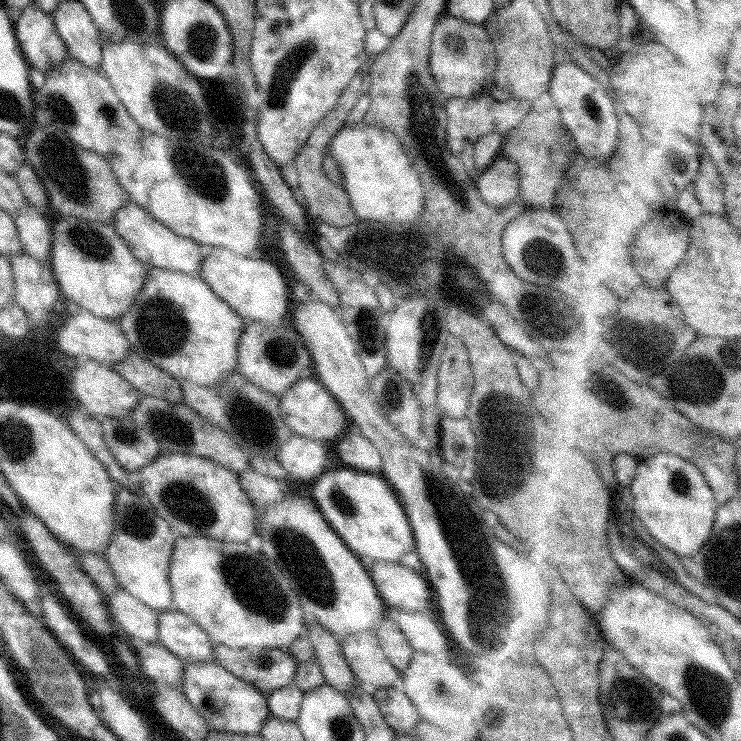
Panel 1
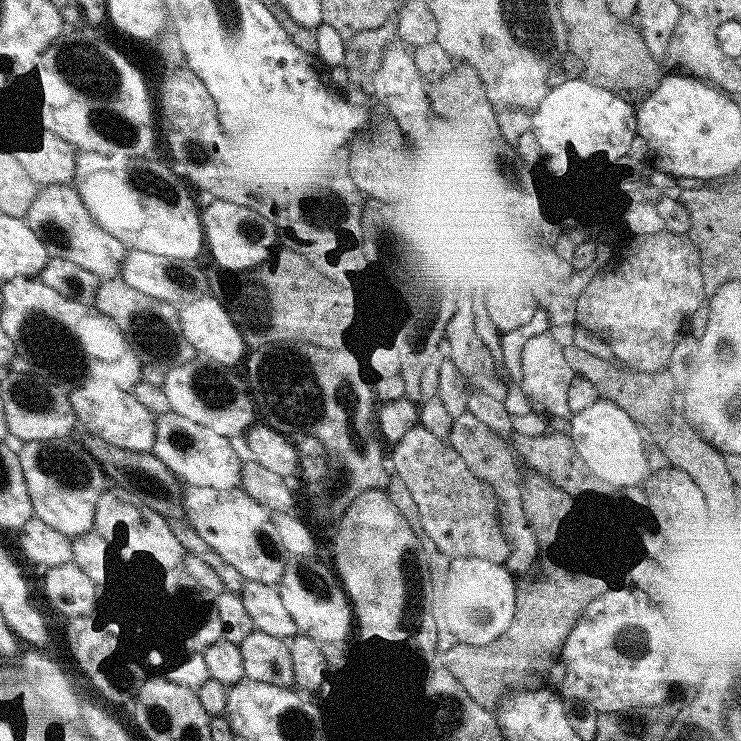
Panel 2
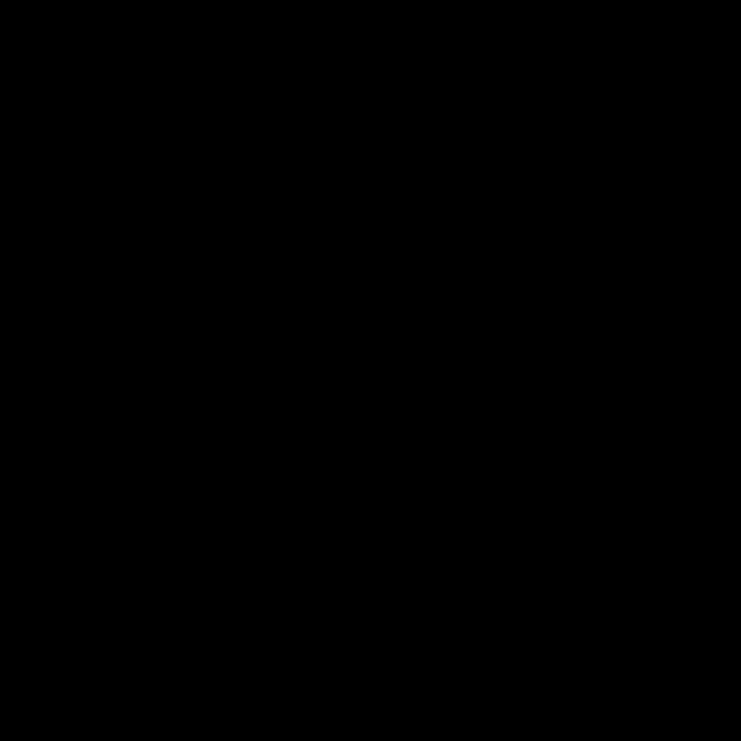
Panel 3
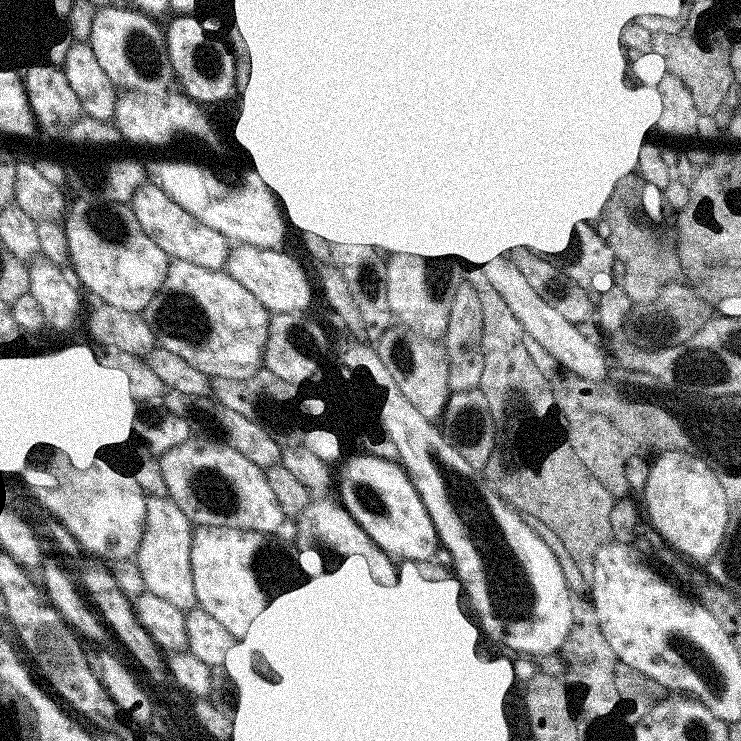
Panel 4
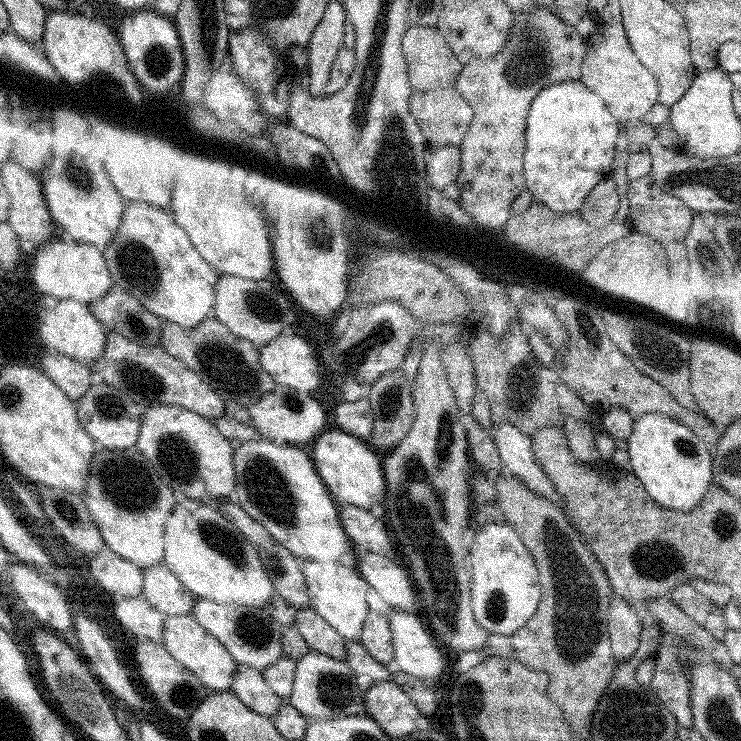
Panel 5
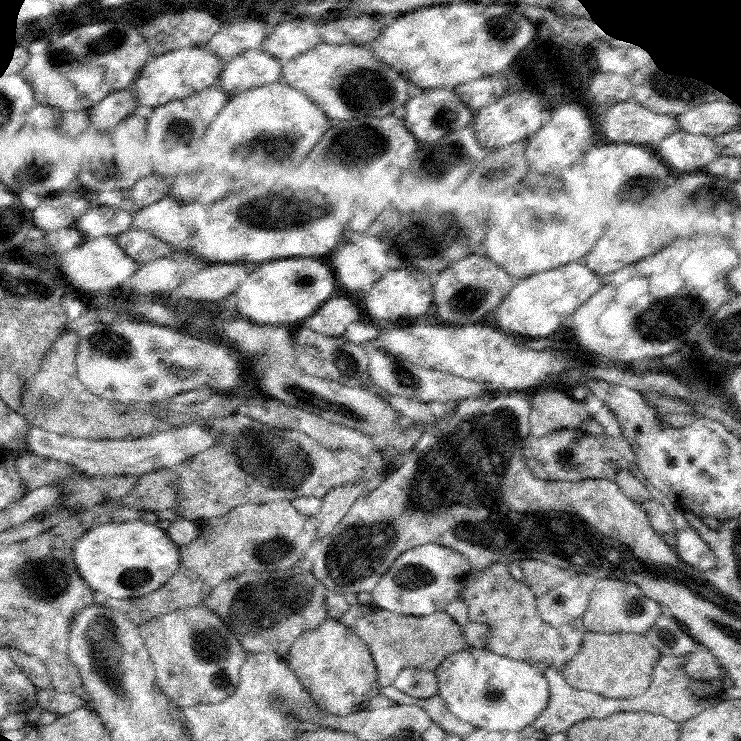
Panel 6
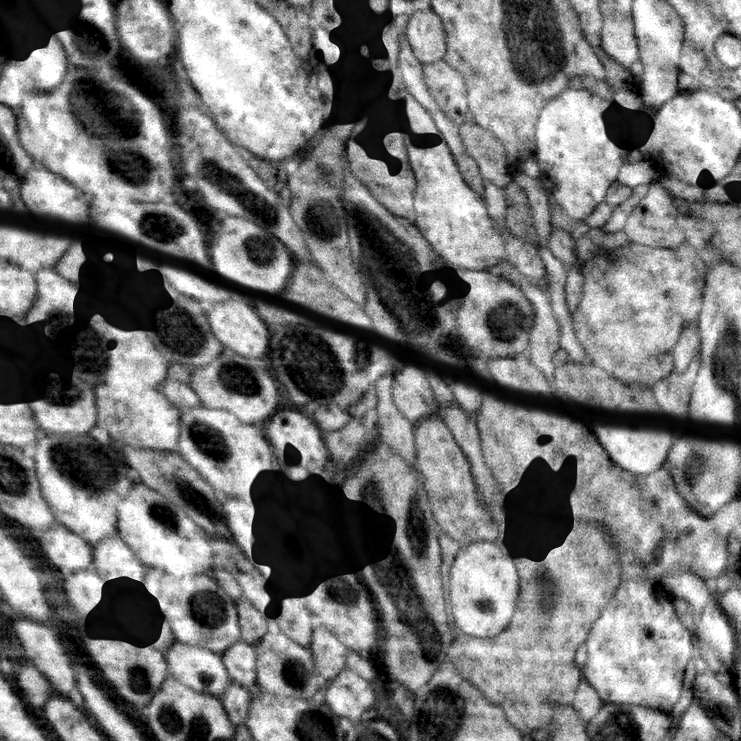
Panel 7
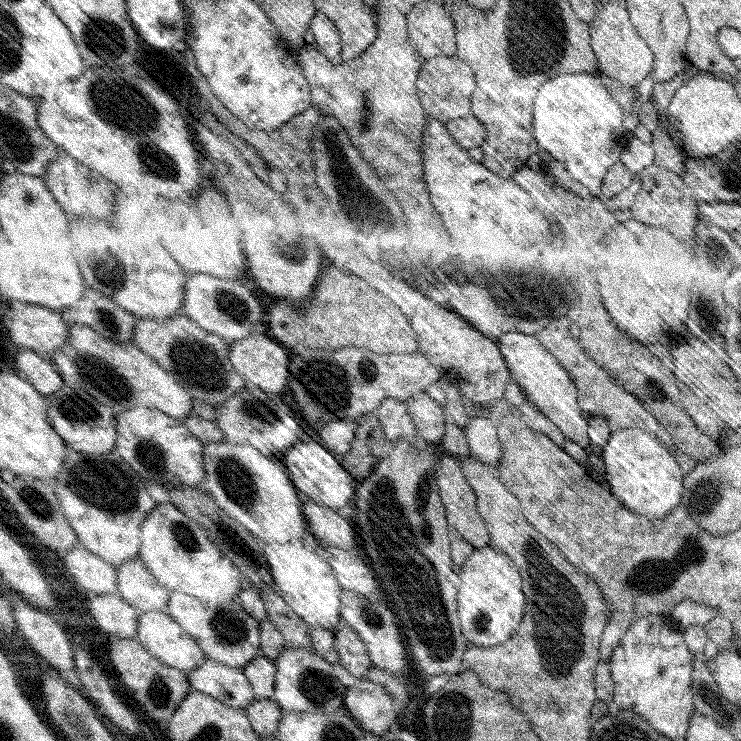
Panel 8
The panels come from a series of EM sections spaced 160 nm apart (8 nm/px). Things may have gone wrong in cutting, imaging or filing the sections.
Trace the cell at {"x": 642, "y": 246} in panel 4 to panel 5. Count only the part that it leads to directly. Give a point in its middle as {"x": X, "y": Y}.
{"x": 563, "y": 251}

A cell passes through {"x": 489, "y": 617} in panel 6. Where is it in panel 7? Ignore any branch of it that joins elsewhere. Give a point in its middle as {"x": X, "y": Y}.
{"x": 510, "y": 32}

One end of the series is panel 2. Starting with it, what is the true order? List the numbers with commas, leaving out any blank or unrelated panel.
2, 7, 8, 5, 6, 1, 4

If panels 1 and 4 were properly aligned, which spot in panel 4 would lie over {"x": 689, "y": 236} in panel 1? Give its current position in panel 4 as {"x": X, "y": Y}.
{"x": 683, "y": 216}

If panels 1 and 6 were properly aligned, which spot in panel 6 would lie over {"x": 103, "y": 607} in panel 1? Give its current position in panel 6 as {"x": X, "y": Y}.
{"x": 293, "y": 27}

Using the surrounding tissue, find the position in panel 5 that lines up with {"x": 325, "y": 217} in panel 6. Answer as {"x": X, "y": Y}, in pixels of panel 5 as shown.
{"x": 285, "y": 480}

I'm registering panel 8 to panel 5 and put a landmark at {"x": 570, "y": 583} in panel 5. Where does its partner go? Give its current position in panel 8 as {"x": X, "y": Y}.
{"x": 558, "y": 601}

